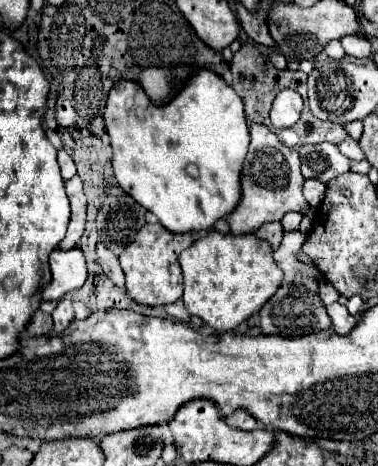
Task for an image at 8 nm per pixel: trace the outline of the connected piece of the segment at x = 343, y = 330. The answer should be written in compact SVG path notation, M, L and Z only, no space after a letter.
M335 302L333 306L327 308L331 320L333 320L333 330L341 336L347 336L357 324L359 324L359 316L349 314L349 310L345 306L341 306L339 302Z

